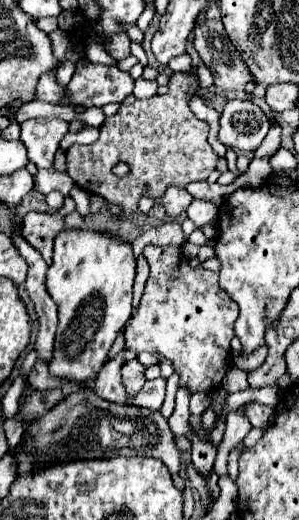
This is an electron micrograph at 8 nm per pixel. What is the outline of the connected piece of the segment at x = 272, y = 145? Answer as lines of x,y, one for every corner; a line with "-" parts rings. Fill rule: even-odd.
274,118
274,120
272,120
270,134
264,138
262,146
254,152
254,156
256,156
256,158
264,158
264,156
272,156
272,154
276,154
276,150
280,148
280,132
282,132
282,128
280,128
280,124
278,124
276,118

